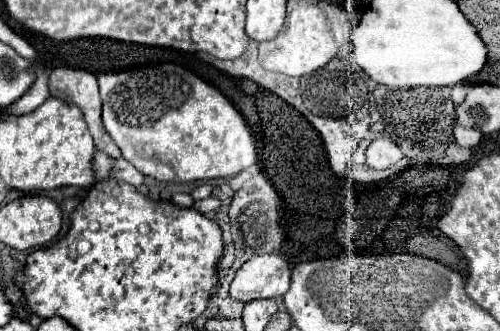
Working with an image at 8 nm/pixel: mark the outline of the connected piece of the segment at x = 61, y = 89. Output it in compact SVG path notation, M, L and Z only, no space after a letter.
M55 68L49 74L49 92L55 98L61 98L69 104L75 104L83 110L95 146L107 152L111 158L119 158L121 150L105 132L101 122L101 98L97 78L91 72L75 68Z

